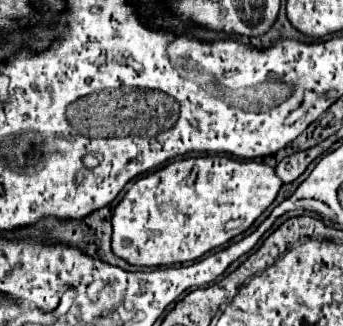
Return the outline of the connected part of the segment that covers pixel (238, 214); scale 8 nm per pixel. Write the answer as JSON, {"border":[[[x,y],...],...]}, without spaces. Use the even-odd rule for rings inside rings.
{"border":[[[200,156],[170,162],[138,178],[112,214],[112,252],[132,266],[194,262],[246,232],[276,200],[282,180],[262,162]]]}

